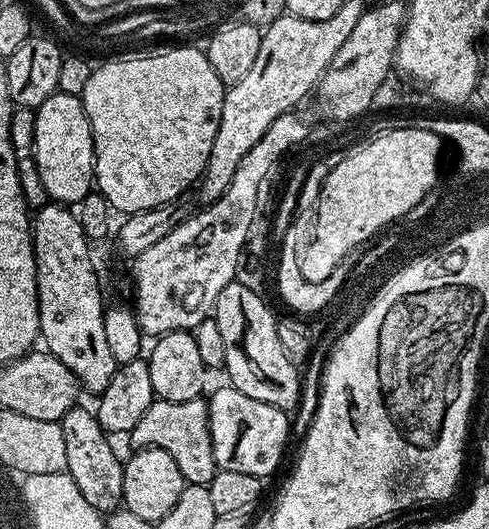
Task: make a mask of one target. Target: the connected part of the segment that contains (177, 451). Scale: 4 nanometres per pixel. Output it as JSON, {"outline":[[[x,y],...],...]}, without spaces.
{"outline":[[[200,397],[193,401],[165,401],[156,398],[145,409],[145,417],[129,432],[132,448],[160,447],[177,461],[187,483],[208,484],[213,481],[217,470],[213,461],[213,441],[209,433],[209,409],[207,399]]]}

